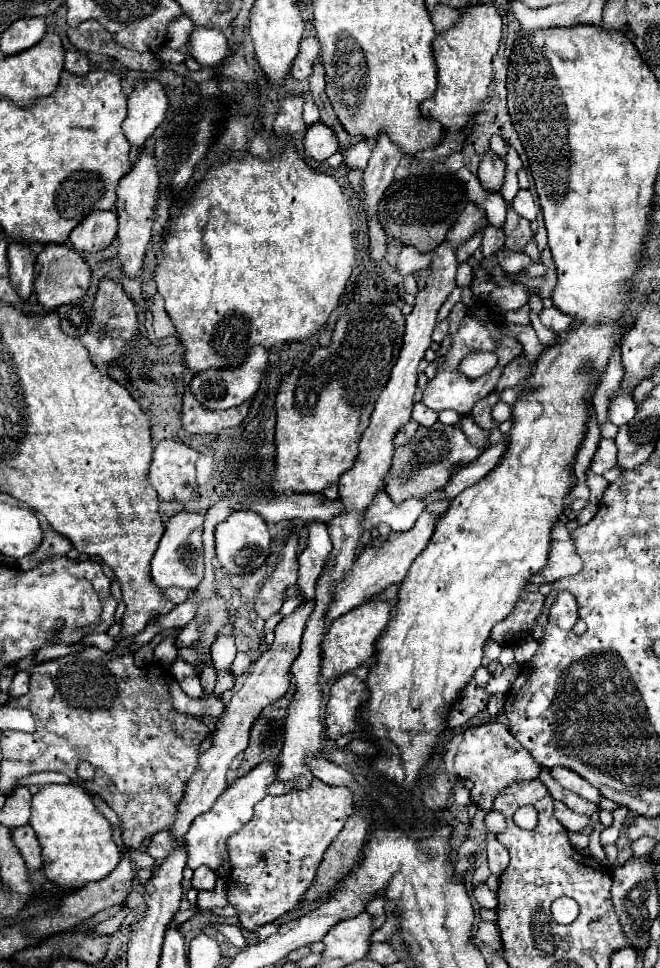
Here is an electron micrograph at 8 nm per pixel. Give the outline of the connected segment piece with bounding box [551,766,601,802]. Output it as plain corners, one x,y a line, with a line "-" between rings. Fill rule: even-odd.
561,766
551,768
551,776
553,776
563,788
573,790
573,792
579,794
581,798
591,800
591,802
599,802
599,796
601,796
601,794
597,792
597,788
593,788
587,780
583,780
581,776
577,776
575,772
571,772
569,768
561,768

